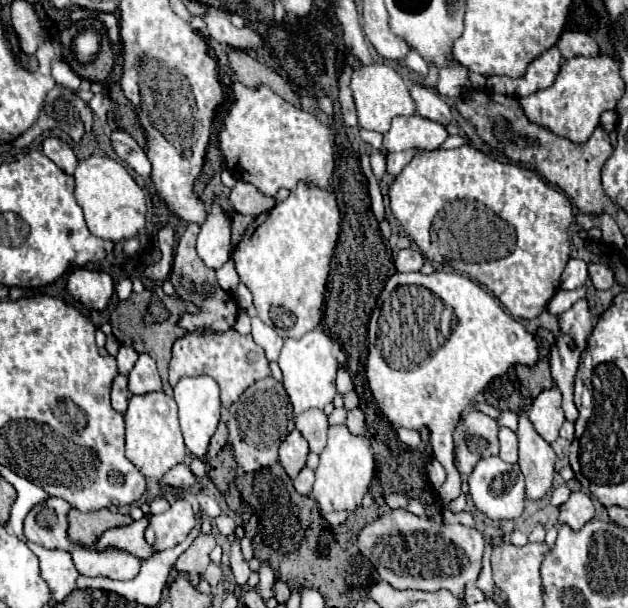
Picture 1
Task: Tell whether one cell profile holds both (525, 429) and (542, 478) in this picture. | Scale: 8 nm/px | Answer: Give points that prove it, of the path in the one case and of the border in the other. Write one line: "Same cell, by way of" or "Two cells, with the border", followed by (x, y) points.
Same cell, by way of (532, 455)

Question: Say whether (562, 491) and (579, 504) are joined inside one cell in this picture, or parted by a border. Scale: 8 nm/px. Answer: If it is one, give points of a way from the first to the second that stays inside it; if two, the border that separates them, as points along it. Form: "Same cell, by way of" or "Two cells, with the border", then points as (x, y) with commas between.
Two cells, with the border (559, 508), (560, 505), (563, 505), (564, 503), (566, 503), (566, 501), (568, 501), (571, 492)

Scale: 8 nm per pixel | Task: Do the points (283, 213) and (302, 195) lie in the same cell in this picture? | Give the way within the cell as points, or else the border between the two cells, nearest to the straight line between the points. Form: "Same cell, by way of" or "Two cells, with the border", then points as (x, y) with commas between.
Same cell, by way of (299, 205)

